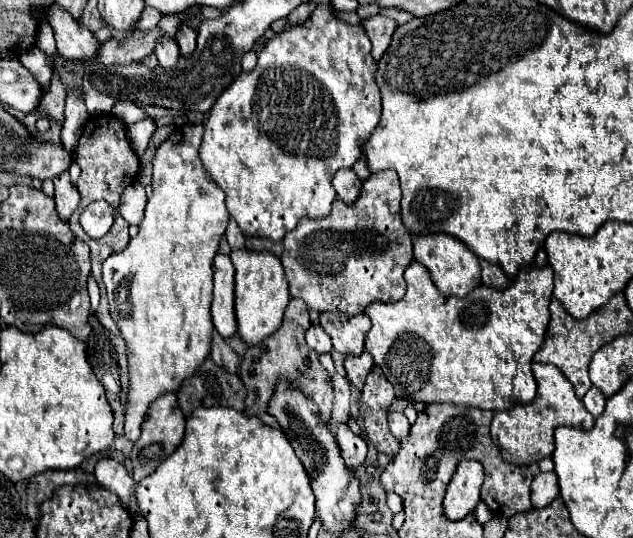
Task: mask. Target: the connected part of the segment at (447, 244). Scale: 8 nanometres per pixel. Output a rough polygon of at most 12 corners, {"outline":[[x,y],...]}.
{"outline":[[414,238],[444,296],[468,296],[480,286],[480,262],[462,242]]}

